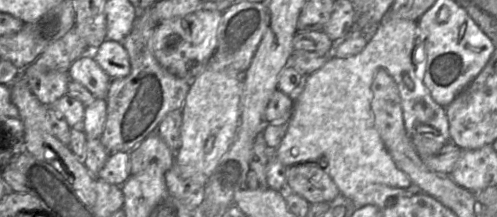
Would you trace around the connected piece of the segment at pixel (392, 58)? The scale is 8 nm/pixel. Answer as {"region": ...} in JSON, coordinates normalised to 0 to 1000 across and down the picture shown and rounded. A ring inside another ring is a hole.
{"region":[[[775,78],[740,175],[738,207],[722,249],[696,267],[668,263],[640,327],[614,350],[606,410],[594,438],[577,608],[563,668],[551,691],[549,724],[577,770],[612,751],[642,756],[670,825],[690,922],[704,922],[716,885],[753,848],[811,871],[827,866],[831,857],[827,825],[799,770],[755,581],[746,502],[746,392],[757,327],[775,318],[799,392],[813,576],[823,631],[829,636],[833,622],[859,627],[891,668],[905,650],[903,567],[895,498],[871,461],[831,295],[831,230],[839,175],[839,97]]]}

